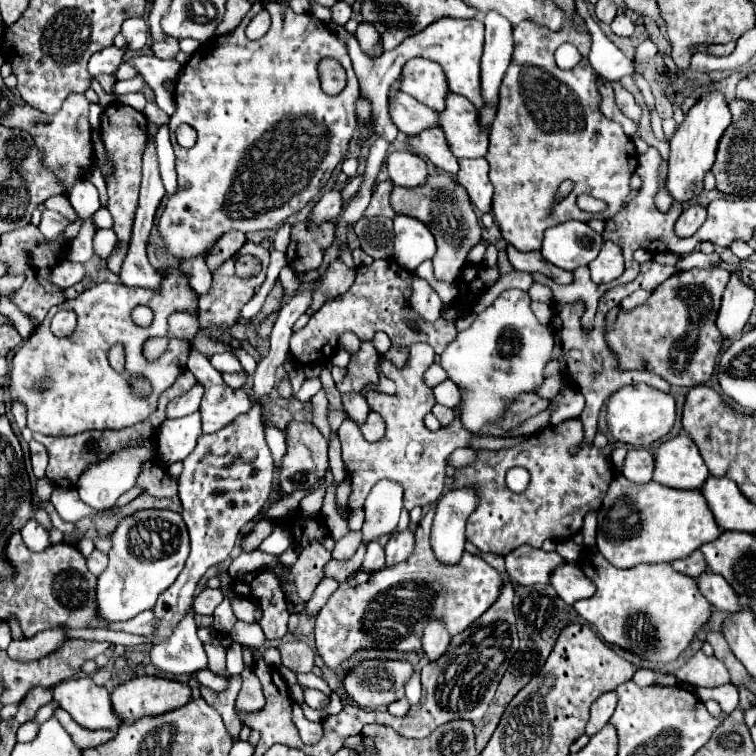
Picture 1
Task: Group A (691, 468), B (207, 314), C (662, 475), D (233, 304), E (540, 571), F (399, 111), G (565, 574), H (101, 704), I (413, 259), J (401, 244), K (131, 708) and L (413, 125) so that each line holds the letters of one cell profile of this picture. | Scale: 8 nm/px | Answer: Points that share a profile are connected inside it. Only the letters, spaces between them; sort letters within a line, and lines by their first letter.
A C
B D
E
F L
G
H
I J
K

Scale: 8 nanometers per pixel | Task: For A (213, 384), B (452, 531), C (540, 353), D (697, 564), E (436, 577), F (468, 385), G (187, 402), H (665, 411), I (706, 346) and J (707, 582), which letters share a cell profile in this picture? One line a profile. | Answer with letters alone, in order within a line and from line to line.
A
B
C F
D
E
G
H
I
J

